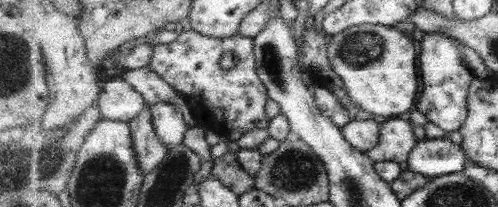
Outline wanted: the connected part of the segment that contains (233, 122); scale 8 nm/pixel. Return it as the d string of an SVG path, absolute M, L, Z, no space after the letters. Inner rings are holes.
M190 29L180 31L176 41L158 44L154 47L154 58L150 67L176 92L183 94L188 106L197 116L199 126L219 136L228 137L232 131L246 133L254 129L267 129L270 117L267 115L269 90L258 75L255 41L239 33L226 39L202 35ZM234 52L238 65L222 69L222 57Z

